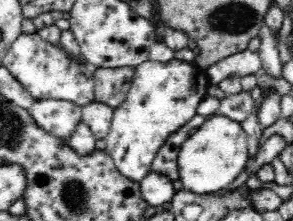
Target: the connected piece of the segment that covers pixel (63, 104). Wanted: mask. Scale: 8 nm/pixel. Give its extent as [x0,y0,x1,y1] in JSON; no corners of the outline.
[28,99,82,145]

